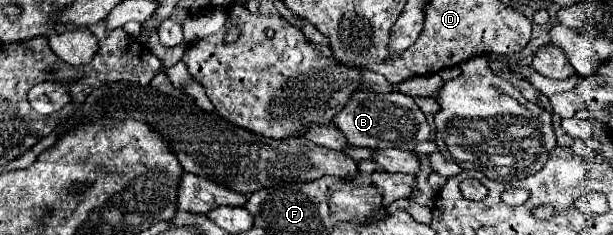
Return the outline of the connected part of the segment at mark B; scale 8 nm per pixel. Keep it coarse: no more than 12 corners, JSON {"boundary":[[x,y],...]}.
{"boundary":[[359,91],[333,121],[355,147],[413,151],[431,139],[403,93]]}

